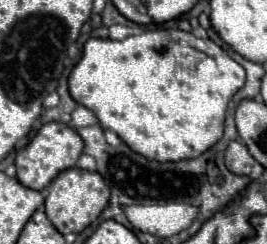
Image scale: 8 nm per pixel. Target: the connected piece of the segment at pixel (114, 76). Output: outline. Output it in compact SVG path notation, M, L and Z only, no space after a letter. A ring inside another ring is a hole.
M159 28L159 30L147 30L147 32L141 32L137 36L129 36L121 42L117 40L101 40L101 38L89 38L85 48L83 48L83 54L81 54L81 60L75 64L71 76L69 76L69 92L73 96L73 100L77 100L81 106L89 108L95 112L95 116L99 118L101 126L107 128L107 130L113 130L117 132L117 136L137 154L149 158L149 160L157 160L157 162L177 162L177 160L187 160L187 158L197 158L201 156L203 152L207 152L211 146L217 144L217 140L223 136L223 124L225 124L225 112L227 112L227 102L231 100L231 96L245 84L245 70L223 50L219 48L215 42L209 40L209 50L203 46L203 42L199 38L195 38L193 34L189 32L183 32L183 30L165 30L165 28Z

